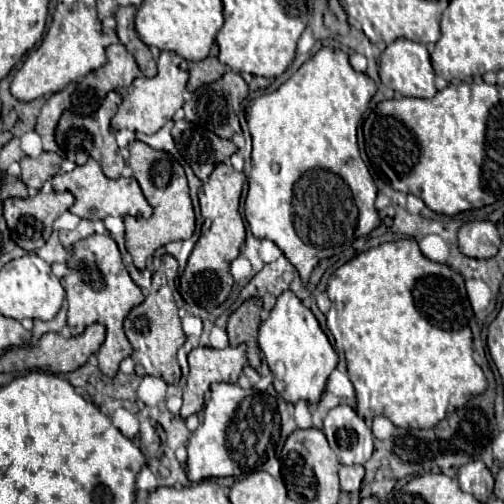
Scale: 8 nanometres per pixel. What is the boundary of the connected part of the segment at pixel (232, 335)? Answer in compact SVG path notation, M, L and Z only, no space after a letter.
M247 299L235 313L231 313L227 321L227 335L229 335L229 345L247 345L247 359L253 369L259 369L261 365L261 351L257 345L257 331L261 325L259 319L261 311L261 301L259 299Z

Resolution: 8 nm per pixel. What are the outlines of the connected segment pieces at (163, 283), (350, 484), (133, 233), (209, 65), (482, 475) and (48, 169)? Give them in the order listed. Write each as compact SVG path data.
M169 255L162 257L162 266L153 273L153 285L149 295L141 305L131 309L131 313L125 319L125 335L129 343L133 345L131 359L135 361L135 373L139 377L143 375L155 375L165 379L167 383L175 383L175 367L177 367L177 352L185 343L185 333L181 329L178 307L173 299L174 281L178 277L178 262Z
M351 465L351 467L341 467L339 469L339 479L341 479L341 491L345 493L357 493L361 489L365 469L361 465Z
M135 141L131 145L131 155L129 155L129 167L133 169L133 177L137 179L145 199L149 201L149 205L153 207L153 215L149 219L141 217L135 217L127 215L124 217L124 224L127 227L125 231L125 247L127 251L131 253L133 257L133 263L139 267L139 269L145 269L147 265L147 259L163 245L171 243L171 241L179 241L179 239L189 239L195 231L195 213L193 213L193 205L191 205L191 199L189 199L189 187L187 187L187 179L185 179L185 171L183 167L175 160L169 153L163 153L163 151L155 151L151 149L149 145L141 143L141 141Z
M209 55L209 57L205 57L203 61L197 61L197 63L189 61L187 63L187 71L191 75L189 83L187 83L187 91L195 91L195 89L199 89L205 83L217 81L227 71L227 67L221 65L217 57Z
M471 461L459 469L459 487L461 491L473 495L479 503L485 503L493 493L493 475L483 465L483 461Z
M41 153L35 159L23 157L19 163L21 163L21 181L27 187L41 189L41 185L59 171L61 157L57 153Z

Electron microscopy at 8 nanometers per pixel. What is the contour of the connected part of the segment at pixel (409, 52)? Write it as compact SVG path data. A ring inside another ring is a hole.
M397 39L379 57L379 77L389 79L395 93L403 97L433 97L433 67L427 47L409 39Z

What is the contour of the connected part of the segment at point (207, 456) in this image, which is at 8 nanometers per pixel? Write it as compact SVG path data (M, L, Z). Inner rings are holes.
M215 383L205 393L203 423L189 437L187 445L187 477L189 481L201 481L209 477L241 477L253 471L267 471L279 477L279 459L275 457L275 445L279 441L279 413L277 399L273 395L241 389L231 383Z

